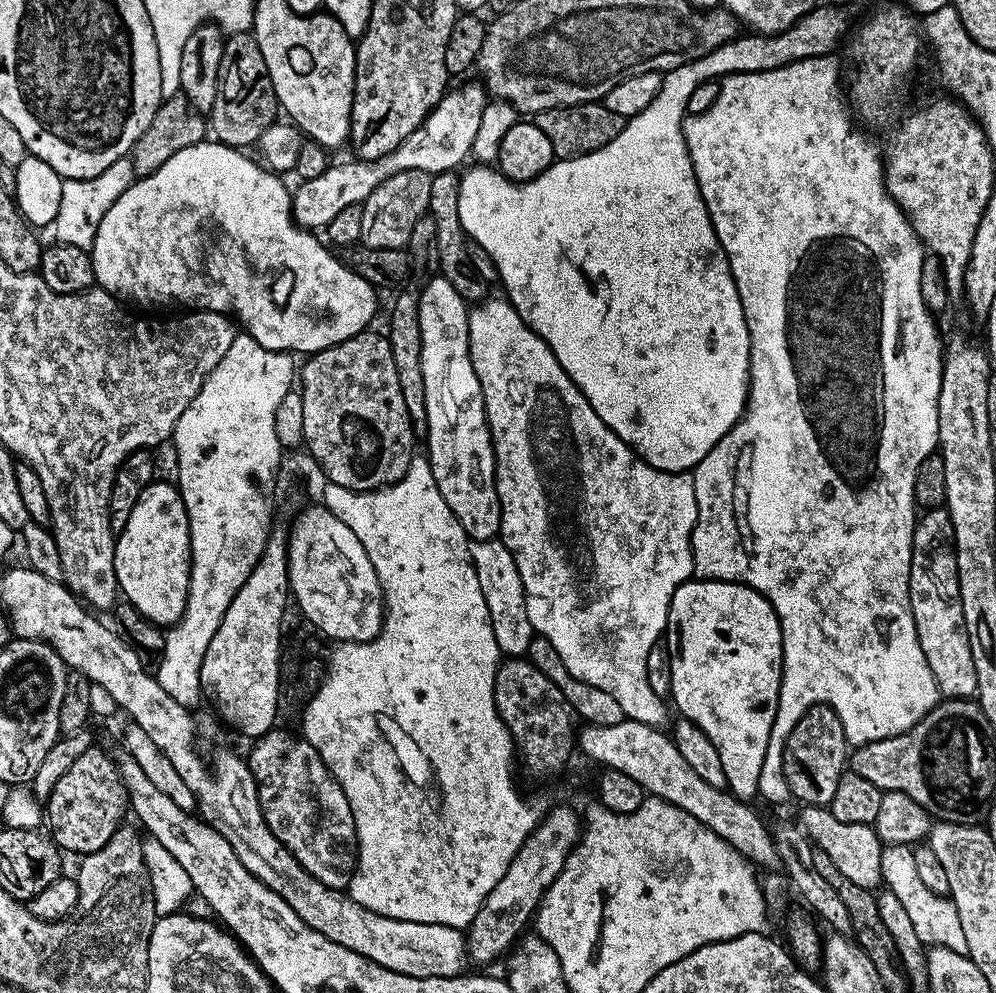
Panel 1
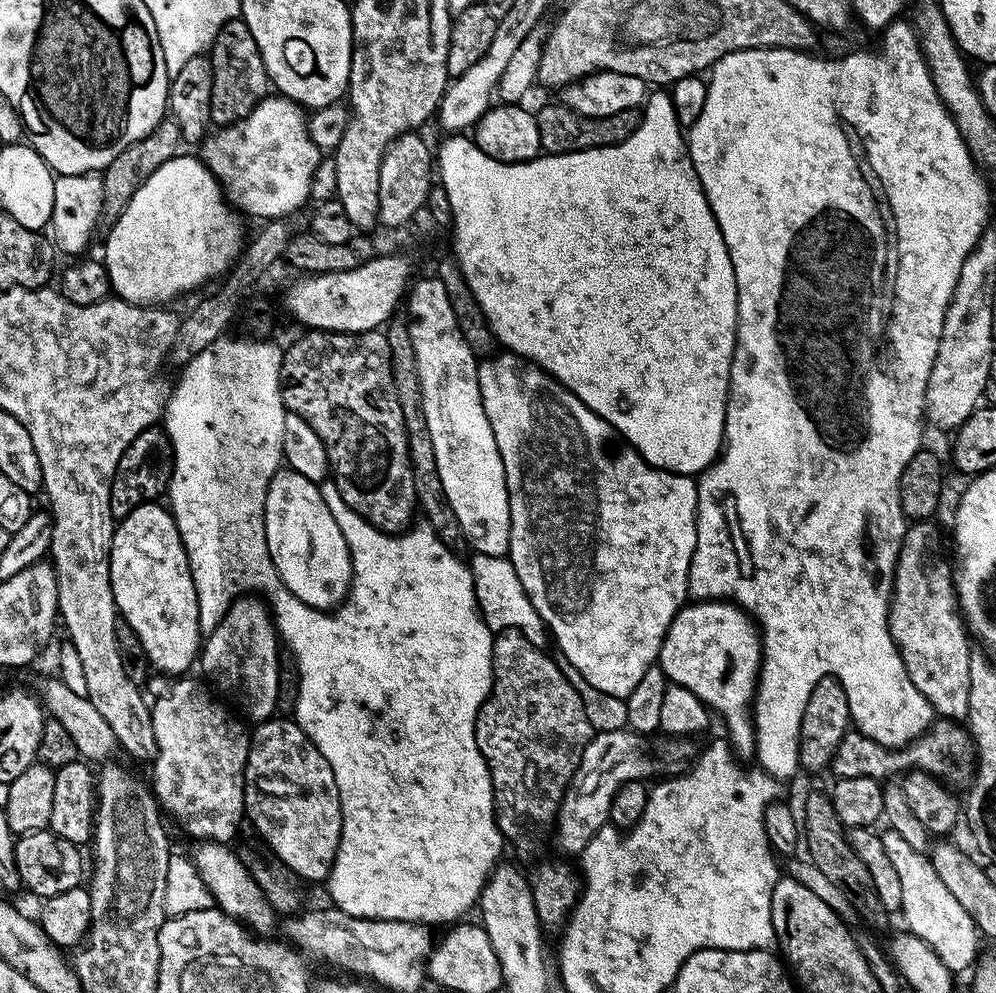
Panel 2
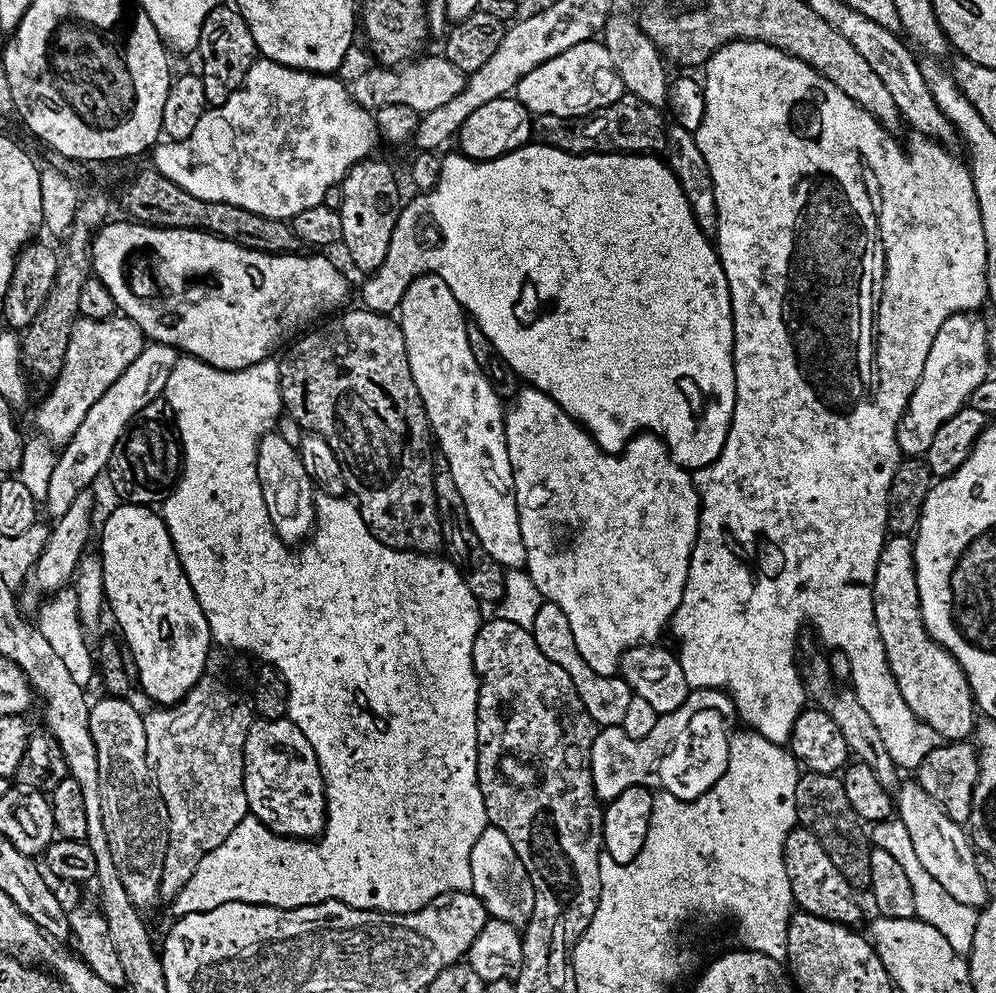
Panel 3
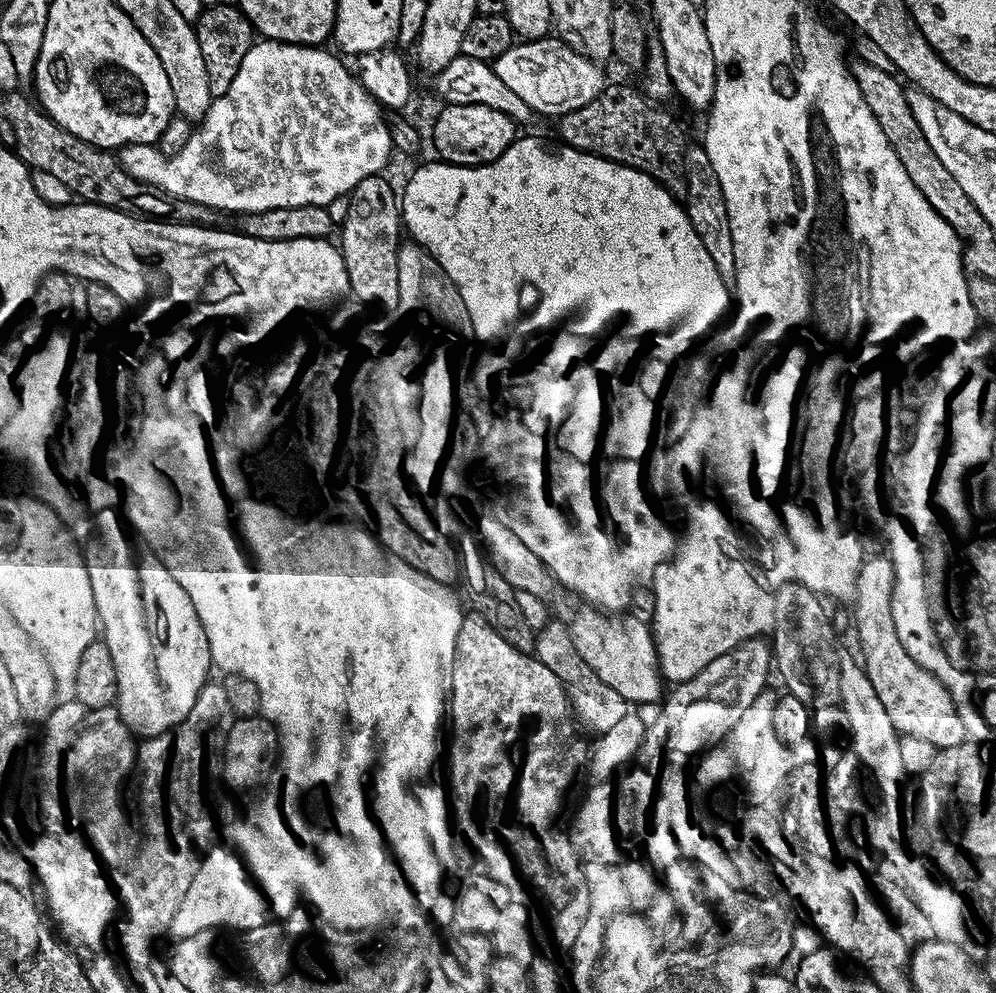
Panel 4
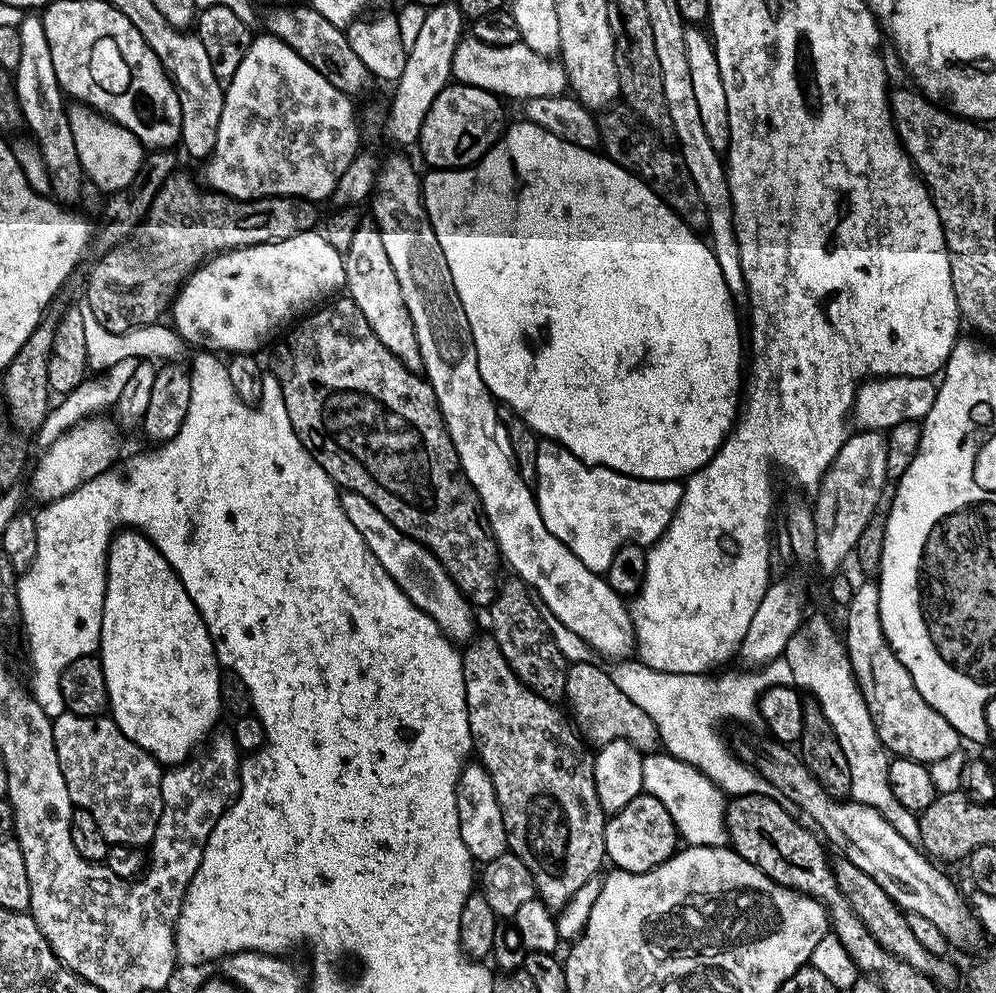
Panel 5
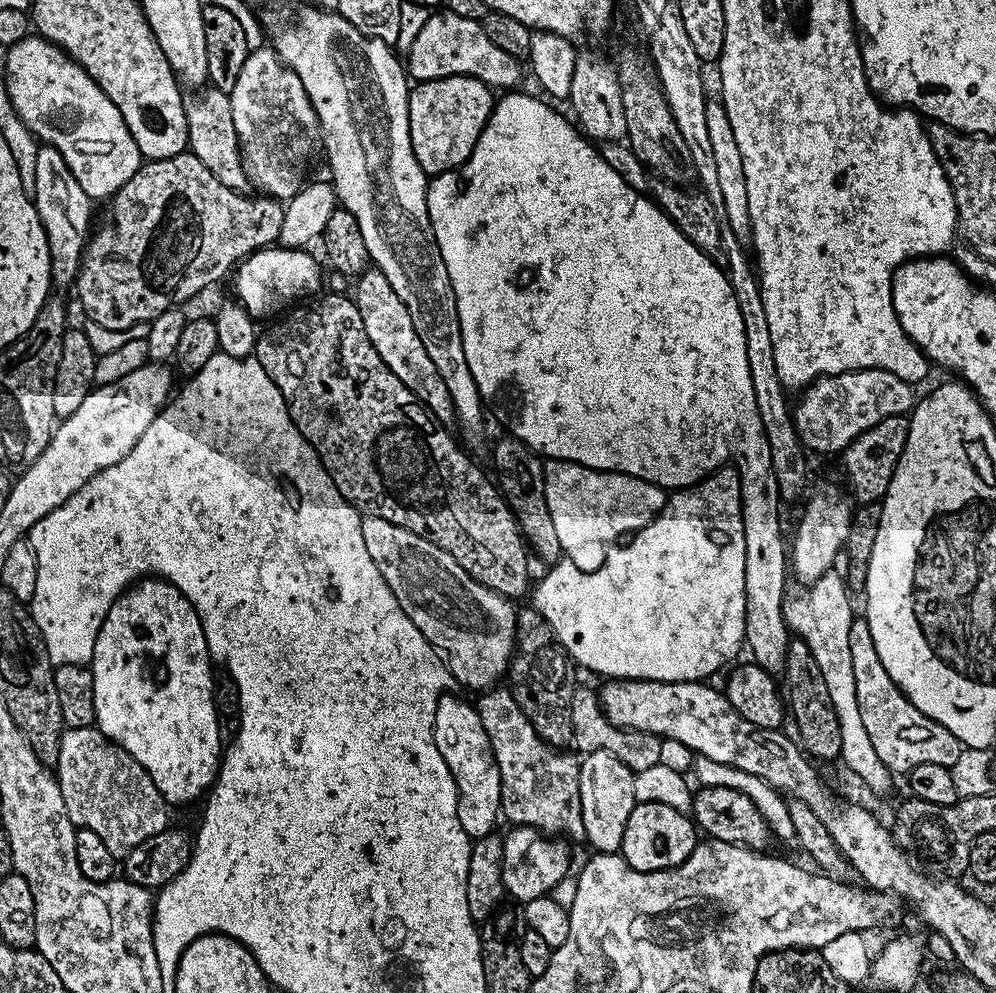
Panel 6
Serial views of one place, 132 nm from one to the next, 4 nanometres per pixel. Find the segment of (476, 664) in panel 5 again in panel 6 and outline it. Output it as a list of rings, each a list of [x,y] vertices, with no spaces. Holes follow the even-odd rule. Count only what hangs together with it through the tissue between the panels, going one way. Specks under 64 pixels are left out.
[[[507,687],[490,688],[481,691],[479,696],[475,706],[498,762],[503,819],[508,819],[512,826],[536,828],[545,834],[559,834],[569,841],[583,841],[583,812],[579,798],[581,761],[571,751],[552,748],[538,738],[538,730],[534,730],[530,718],[522,714],[522,706],[518,706]]]

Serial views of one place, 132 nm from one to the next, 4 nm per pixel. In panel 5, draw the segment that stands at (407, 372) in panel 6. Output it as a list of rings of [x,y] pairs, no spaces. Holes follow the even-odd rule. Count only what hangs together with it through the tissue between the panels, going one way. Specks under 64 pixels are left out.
[[[361,223],[360,228],[354,230],[350,250],[343,253],[343,258],[347,299],[353,300],[358,310],[362,310],[362,318],[366,318],[366,322],[370,322],[370,330],[378,334],[378,342],[382,342],[382,346],[386,346],[386,350],[390,350],[390,354],[394,354],[394,358],[402,361],[410,371],[419,373],[424,363],[418,350],[418,334],[414,334],[414,322],[410,318],[410,310],[406,310],[380,231],[371,223]]]

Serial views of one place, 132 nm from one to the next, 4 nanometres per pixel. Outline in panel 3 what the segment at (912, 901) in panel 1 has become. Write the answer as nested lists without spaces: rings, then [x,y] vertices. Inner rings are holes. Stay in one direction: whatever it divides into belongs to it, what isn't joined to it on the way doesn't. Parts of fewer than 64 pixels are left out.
[[[898,818],[882,820],[879,824],[871,825],[870,840],[875,847],[886,851],[902,866],[901,875],[909,880],[910,888],[914,892],[916,916],[925,920],[930,926],[934,926],[934,930],[938,930],[938,934],[942,934],[942,938],[946,938],[946,942],[954,946],[959,956],[967,957],[969,950],[974,946],[977,909],[956,902],[950,894],[946,894],[946,890],[942,890],[940,883],[930,878],[930,873],[922,867],[922,862],[918,862],[918,854],[914,854],[914,846],[910,843],[910,833],[906,830],[906,826],[902,826]]]

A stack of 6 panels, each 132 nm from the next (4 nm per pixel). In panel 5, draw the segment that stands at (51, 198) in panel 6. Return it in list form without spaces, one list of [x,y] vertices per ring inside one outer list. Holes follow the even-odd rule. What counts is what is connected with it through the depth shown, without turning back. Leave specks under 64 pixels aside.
[[[24,14],[19,24],[22,40],[22,58],[14,70],[16,97],[20,103],[23,123],[28,124],[31,139],[35,141],[49,175],[51,195],[57,201],[76,200],[86,185],[86,177],[78,150],[74,146],[74,136],[70,130],[66,97],[60,91],[60,83],[54,74],[54,62],[50,58],[50,42],[46,42],[46,28],[39,15]]]

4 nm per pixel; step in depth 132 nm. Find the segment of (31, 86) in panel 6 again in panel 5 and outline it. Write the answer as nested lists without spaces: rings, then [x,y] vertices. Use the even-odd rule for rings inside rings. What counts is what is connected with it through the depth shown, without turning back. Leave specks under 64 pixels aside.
[[[73,103],[67,111],[74,146],[78,150],[85,177],[91,183],[93,180],[104,194],[111,194],[130,186],[130,182],[134,182],[134,174],[138,174],[146,151],[137,136],[130,134],[130,130],[126,130],[121,124],[115,124],[107,116],[92,111],[83,103]]]

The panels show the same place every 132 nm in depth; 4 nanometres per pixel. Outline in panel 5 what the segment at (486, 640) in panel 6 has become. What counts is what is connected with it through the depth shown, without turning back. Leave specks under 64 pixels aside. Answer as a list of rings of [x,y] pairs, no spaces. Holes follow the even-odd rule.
[[[341,491],[340,505],[342,514],[346,514],[346,518],[350,518],[354,530],[358,530],[358,534],[362,534],[362,542],[366,542],[370,554],[374,554],[374,558],[378,558],[382,570],[386,570],[386,574],[390,574],[390,578],[394,578],[394,582],[400,587],[402,594],[406,594],[406,598],[410,598],[410,602],[415,608],[428,615],[444,631],[444,635],[449,640],[453,642],[471,641],[477,631],[477,629],[475,630],[476,620],[472,617],[473,605],[469,604],[463,592],[450,578],[450,574],[444,569],[438,557],[424,544],[402,534],[402,530],[398,530],[398,526],[394,526],[394,522],[390,522],[390,518],[386,518],[386,514],[382,514],[382,510],[378,510],[378,506],[374,506],[374,502],[362,498],[362,494]]]

